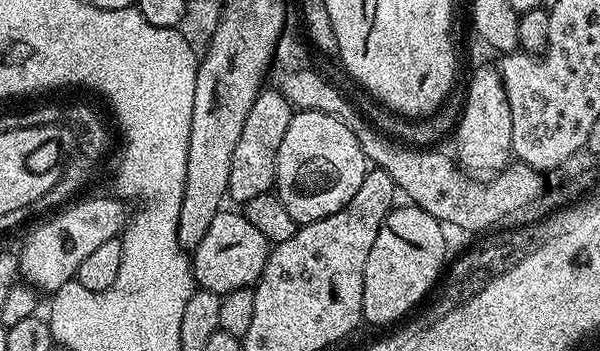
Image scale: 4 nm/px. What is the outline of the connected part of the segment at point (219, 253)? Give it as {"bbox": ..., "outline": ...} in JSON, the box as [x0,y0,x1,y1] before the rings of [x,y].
{"bbox":[191,210,271,294],"outline":[[[222,210],[215,214],[203,242],[192,249],[191,263],[193,278],[197,288],[206,288],[218,294],[224,294],[240,288],[253,288],[260,280],[265,263],[269,257],[271,245],[251,222],[240,212]]]}

